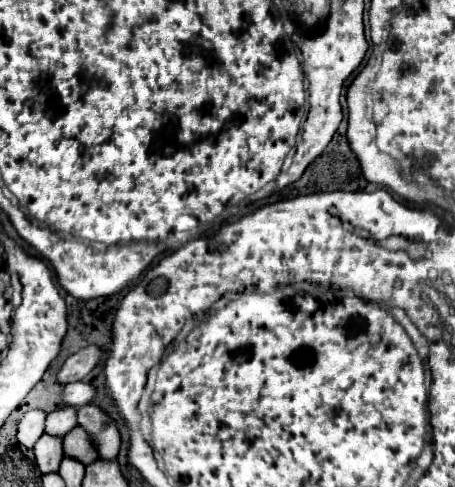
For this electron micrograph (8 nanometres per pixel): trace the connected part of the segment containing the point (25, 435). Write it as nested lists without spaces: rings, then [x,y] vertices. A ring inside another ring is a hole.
[[[44,410],[26,412],[18,424],[18,442],[24,444],[26,448],[32,448],[38,442],[38,438],[44,434],[44,420],[46,420]]]

